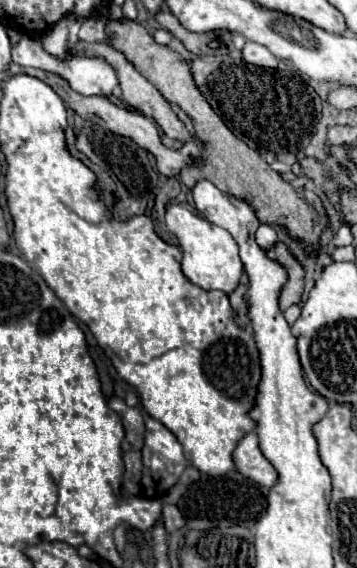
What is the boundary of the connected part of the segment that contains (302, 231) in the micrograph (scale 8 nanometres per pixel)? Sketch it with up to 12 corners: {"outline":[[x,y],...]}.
{"outline":[[106,22],[110,44],[190,116],[206,142],[182,184],[214,182],[260,222],[320,246],[328,214],[226,128],[190,64],[142,24]]}

